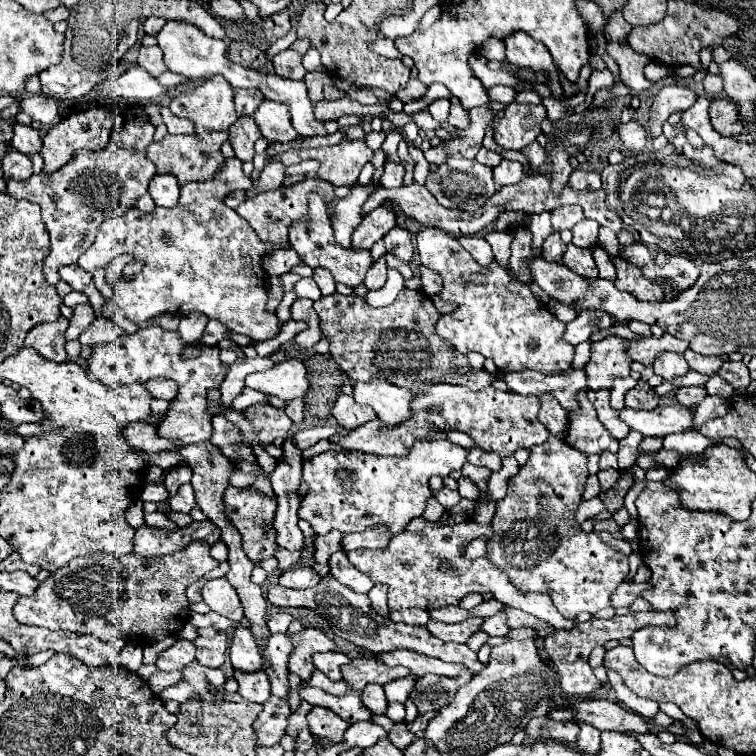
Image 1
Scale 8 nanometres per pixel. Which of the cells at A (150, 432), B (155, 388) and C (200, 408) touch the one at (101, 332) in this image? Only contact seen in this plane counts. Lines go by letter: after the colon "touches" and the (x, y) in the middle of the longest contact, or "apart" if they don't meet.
A: apart
B: apart
C: touches (111, 341)

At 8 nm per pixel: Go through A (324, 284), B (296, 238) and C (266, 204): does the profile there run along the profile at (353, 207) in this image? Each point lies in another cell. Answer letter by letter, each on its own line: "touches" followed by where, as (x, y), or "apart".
A: apart
B: touches (334, 238)
C: touches (331, 208)

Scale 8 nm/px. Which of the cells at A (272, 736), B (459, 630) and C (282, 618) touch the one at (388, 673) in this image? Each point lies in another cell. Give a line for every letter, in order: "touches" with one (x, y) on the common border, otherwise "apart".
A: apart
B: apart
C: apart

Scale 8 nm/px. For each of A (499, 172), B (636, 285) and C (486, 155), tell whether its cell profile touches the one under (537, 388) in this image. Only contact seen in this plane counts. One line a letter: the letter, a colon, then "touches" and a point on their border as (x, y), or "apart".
A: apart
B: apart
C: apart

